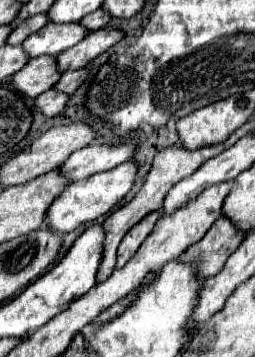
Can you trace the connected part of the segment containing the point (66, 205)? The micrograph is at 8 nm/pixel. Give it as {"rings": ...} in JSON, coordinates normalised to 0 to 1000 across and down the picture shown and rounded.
{"rings":[[[494,451],[431,479],[408,485],[376,485],[329,507],[298,507],[282,518],[267,518],[196,574],[196,585],[180,591],[173,608],[173,641],[220,647],[220,653],[275,653],[290,647],[306,630],[369,619],[400,602],[416,602],[518,524],[518,513],[533,507],[533,462],[518,451]]]}

